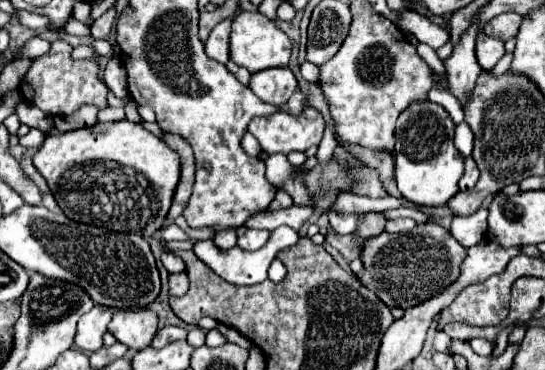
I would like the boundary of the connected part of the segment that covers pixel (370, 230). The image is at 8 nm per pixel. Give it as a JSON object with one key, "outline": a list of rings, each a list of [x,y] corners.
{"outline":[[[365,212],[359,218],[359,226],[357,226],[355,236],[361,240],[361,248],[365,246],[365,242],[369,238],[375,238],[385,232],[385,222],[387,222],[387,216],[383,212]]]}

